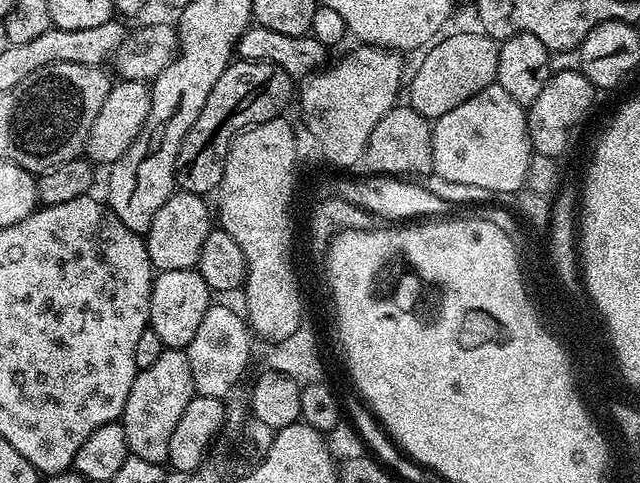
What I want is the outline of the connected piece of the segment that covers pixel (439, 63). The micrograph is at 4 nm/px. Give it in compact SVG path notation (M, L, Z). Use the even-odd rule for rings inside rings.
M455 34L444 42L433 44L423 55L412 80L407 84L408 105L412 106L419 115L425 116L428 120L440 118L465 100L471 99L477 92L483 91L485 87L494 85L497 80L497 60L499 59L498 42L487 34Z

